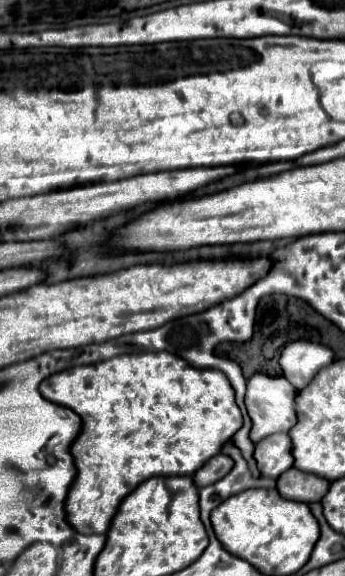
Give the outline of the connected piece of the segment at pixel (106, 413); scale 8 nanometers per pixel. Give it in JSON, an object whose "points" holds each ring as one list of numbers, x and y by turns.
{"points":[[145,352,145,354,123,354,123,356,115,356,111,360,105,360,105,362,97,362,97,364,89,364,89,366,73,366,73,368,67,368,67,370,61,370,49,378,45,378,41,382,41,388,39,388,41,396,59,404,59,406,65,406,65,408,71,408,73,412,77,412,83,420,83,426,81,426,81,432,79,436,75,438,73,446,71,446,71,454,75,458,75,468,77,468,77,476,69,488,69,494,67,494,67,500,65,500,65,512,67,512,67,522,73,526,75,532,79,534,105,534,109,524,111,524,111,518,115,516,117,512,117,506,121,504,121,500,131,494,143,480,151,478,151,476,191,476,195,470,199,470,211,456,219,454,221,446,239,430,241,426,241,410,239,406,235,404,235,394,233,394,233,388,229,384,229,380,225,378,223,372,219,370,197,370,193,366,189,366,183,358,175,356,175,354,169,354,169,352]]}

